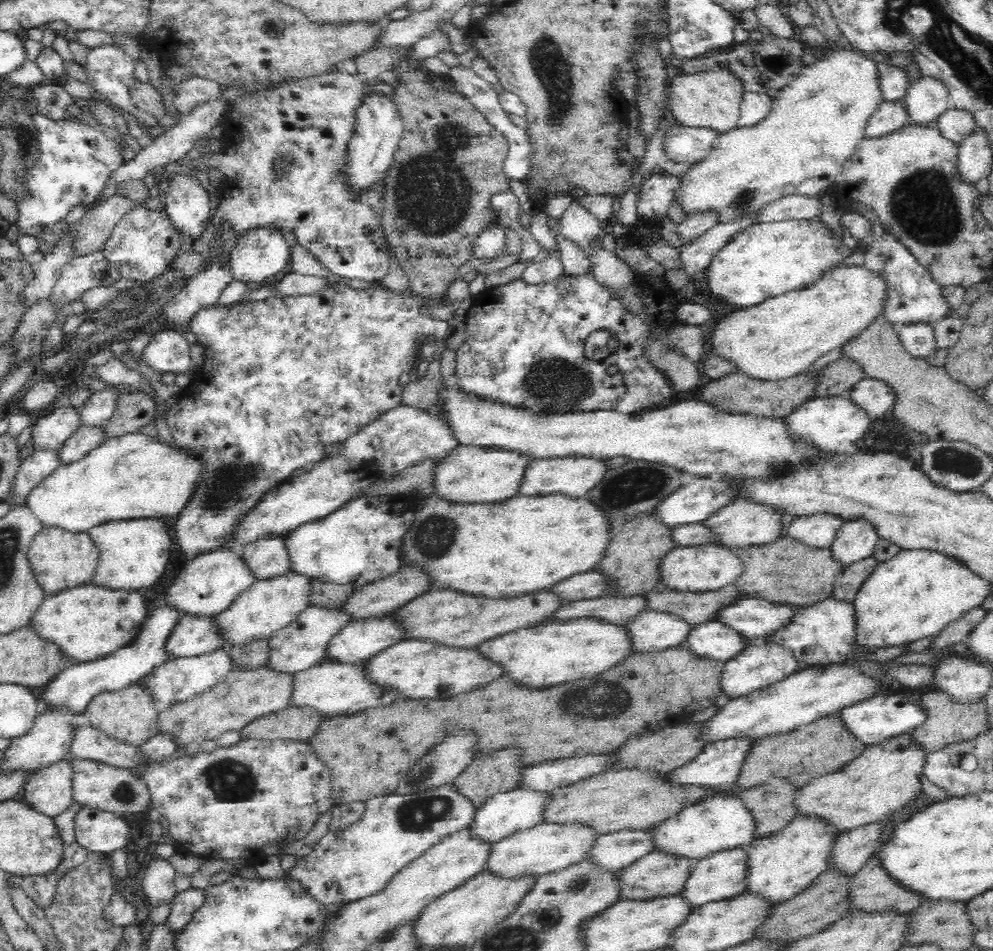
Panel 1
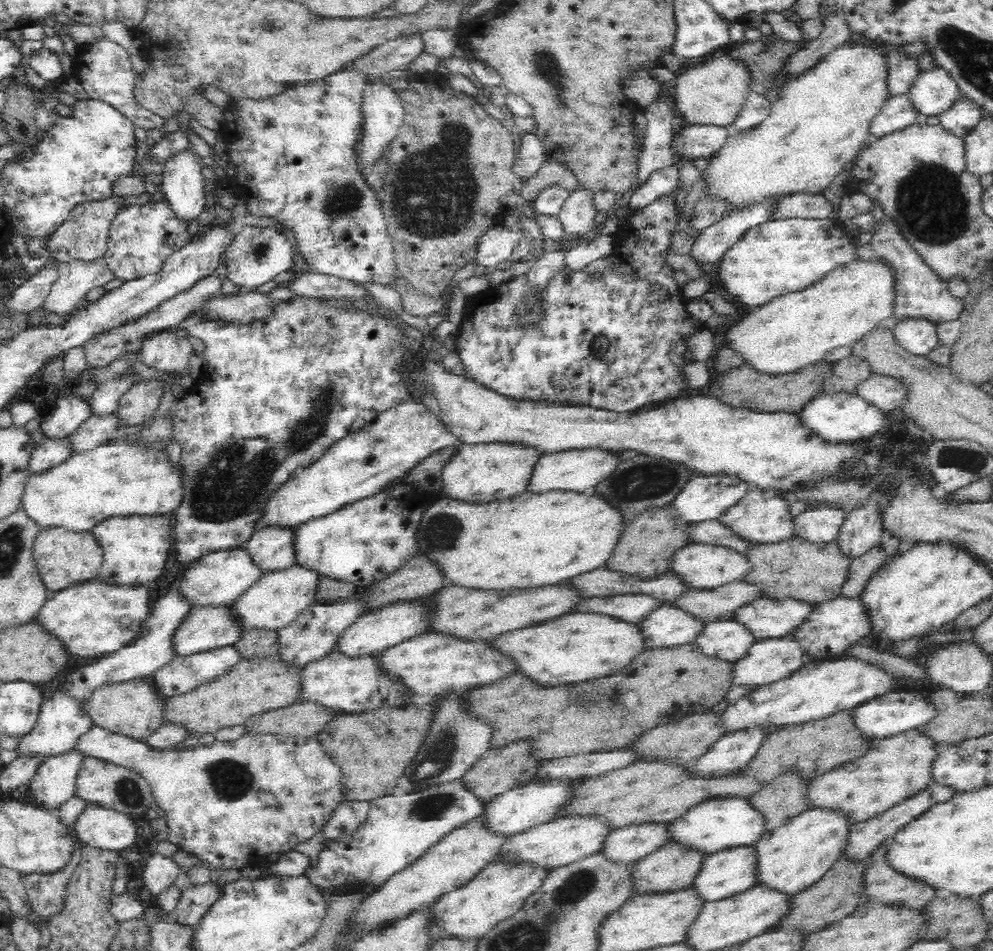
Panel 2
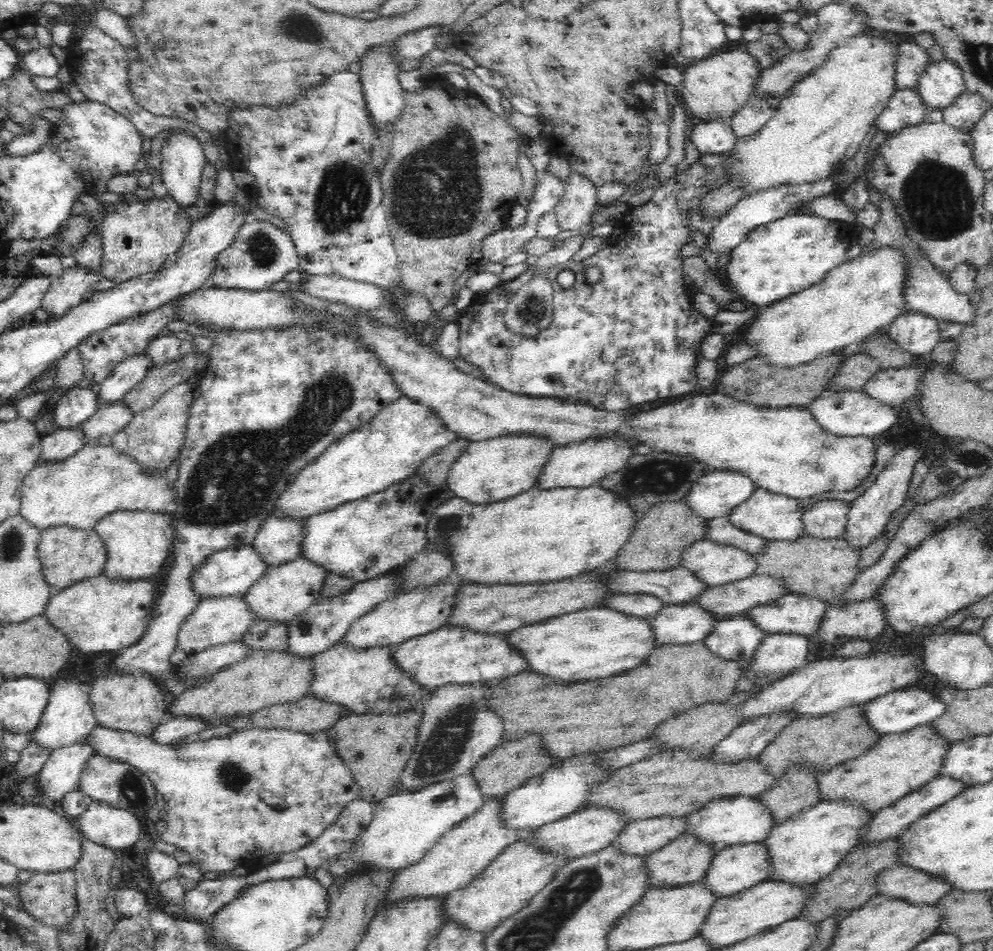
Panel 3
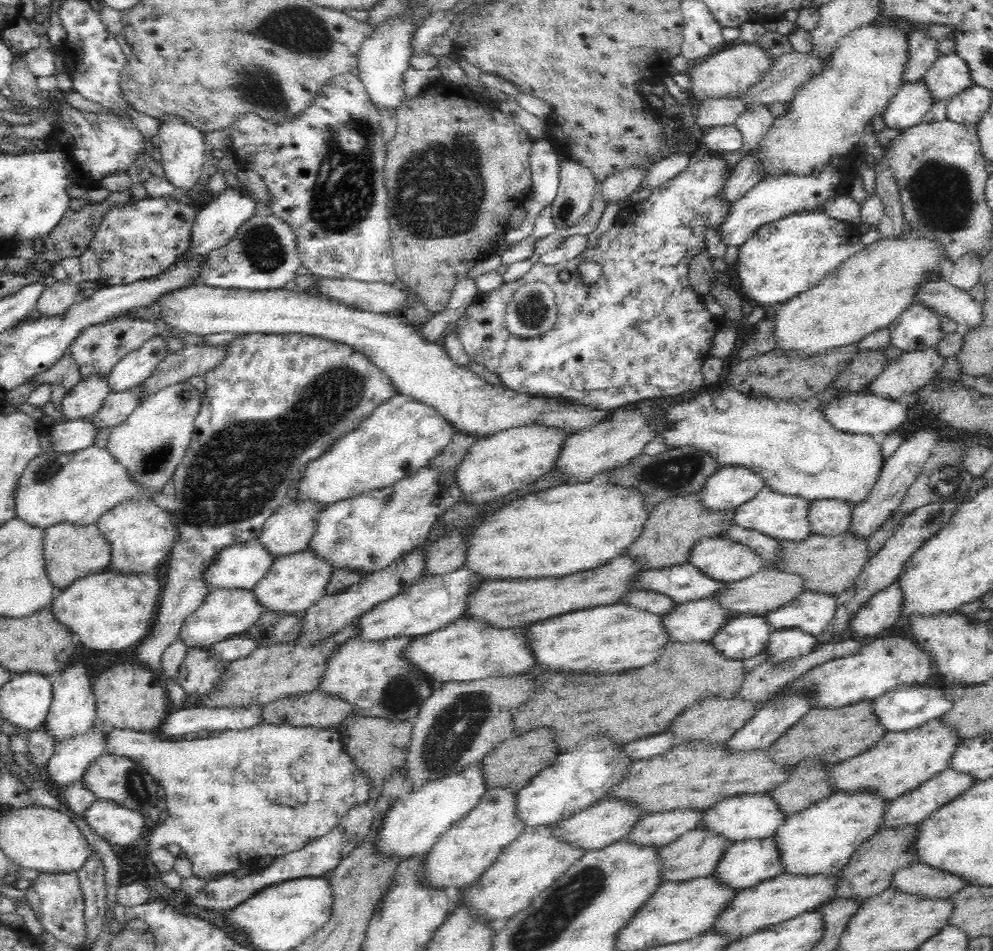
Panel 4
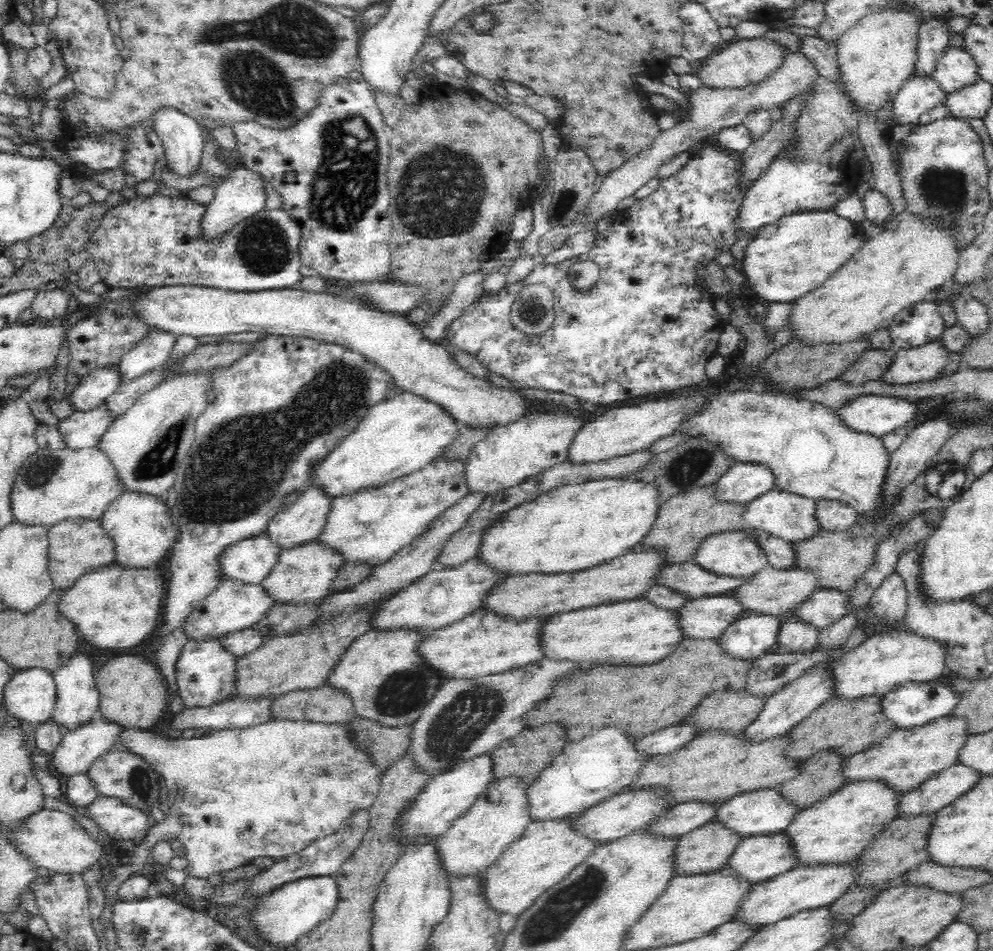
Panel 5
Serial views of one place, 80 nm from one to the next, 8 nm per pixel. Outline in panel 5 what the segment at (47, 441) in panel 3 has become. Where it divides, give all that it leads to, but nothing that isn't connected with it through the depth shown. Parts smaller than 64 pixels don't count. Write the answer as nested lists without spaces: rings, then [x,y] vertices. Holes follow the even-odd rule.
[[[102,401],[96,408],[74,411],[68,418],[60,420],[58,427],[64,433],[68,447],[71,449],[81,449],[96,446],[114,419],[114,415],[112,415],[110,407],[106,405],[106,401]]]

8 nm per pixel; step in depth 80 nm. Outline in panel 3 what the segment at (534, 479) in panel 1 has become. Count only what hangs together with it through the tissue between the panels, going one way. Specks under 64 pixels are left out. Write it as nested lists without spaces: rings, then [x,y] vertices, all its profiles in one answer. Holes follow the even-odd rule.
[[[606,433],[556,445],[550,460],[546,462],[544,470],[538,476],[538,487],[551,489],[552,487],[587,487],[598,484],[604,475],[624,468],[626,462],[634,456],[638,445],[640,441],[636,437],[606,435]]]

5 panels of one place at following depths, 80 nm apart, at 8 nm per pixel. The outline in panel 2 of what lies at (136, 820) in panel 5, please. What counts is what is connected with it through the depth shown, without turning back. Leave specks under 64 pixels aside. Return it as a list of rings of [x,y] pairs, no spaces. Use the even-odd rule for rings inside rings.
[[[89,804],[74,824],[78,842],[104,850],[130,852],[135,848],[136,822],[129,814]]]

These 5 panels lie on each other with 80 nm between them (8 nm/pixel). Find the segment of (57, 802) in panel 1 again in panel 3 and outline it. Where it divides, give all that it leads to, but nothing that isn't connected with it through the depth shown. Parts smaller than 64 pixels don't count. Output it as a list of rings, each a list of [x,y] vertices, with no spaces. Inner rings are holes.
[[[86,740],[51,750],[48,760],[37,775],[40,794],[47,796],[48,802],[62,800],[64,794],[78,788],[86,762],[96,755],[96,747],[86,743]]]

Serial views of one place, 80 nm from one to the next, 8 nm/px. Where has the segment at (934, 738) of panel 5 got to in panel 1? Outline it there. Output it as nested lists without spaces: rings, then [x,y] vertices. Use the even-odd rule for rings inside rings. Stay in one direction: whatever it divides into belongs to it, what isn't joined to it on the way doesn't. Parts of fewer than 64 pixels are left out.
[[[907,733],[867,745],[866,750],[858,758],[845,764],[840,770],[813,778],[808,784],[801,787],[794,796],[798,814],[818,816],[824,821],[830,821],[840,832],[862,826],[864,823],[876,822],[920,794],[924,764],[926,764],[926,756],[929,753],[922,747],[920,741],[912,739]]]

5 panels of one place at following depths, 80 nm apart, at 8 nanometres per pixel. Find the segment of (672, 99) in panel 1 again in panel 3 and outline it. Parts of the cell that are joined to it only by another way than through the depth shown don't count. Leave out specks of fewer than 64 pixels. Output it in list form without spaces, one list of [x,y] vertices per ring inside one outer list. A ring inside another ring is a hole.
[[[744,46],[693,62],[684,72],[681,91],[688,115],[697,122],[708,122],[712,116],[730,119],[742,105],[748,103],[762,71],[758,57]]]

